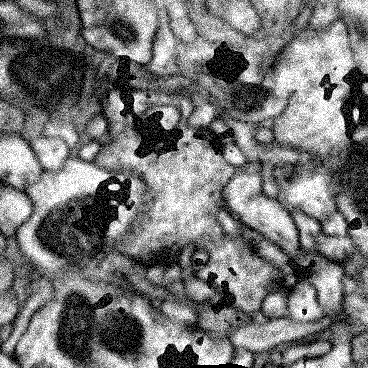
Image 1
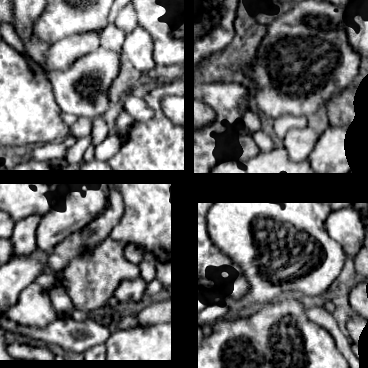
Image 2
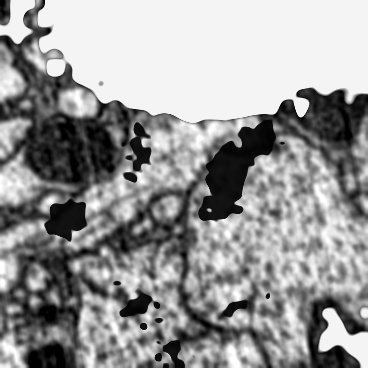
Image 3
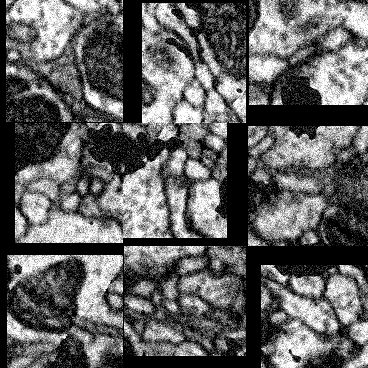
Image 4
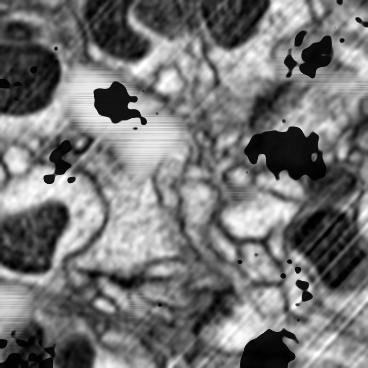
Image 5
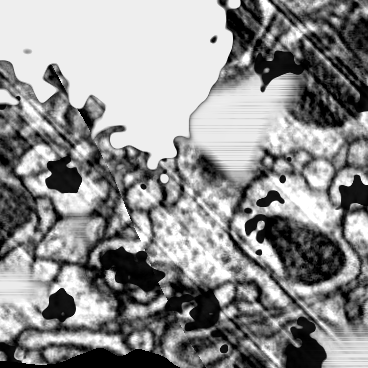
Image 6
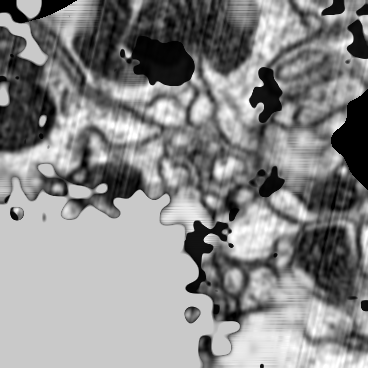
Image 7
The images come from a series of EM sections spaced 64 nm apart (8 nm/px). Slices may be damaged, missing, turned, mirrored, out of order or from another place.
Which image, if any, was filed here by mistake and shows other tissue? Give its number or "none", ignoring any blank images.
3

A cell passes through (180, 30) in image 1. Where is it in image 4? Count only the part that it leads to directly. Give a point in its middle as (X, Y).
(214, 104)

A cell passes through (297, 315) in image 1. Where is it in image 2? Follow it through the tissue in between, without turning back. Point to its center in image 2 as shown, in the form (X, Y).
(33, 309)

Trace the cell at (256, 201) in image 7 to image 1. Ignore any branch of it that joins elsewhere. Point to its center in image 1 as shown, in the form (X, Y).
(311, 191)

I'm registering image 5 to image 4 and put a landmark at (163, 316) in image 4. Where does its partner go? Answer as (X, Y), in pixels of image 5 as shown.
(124, 319)

